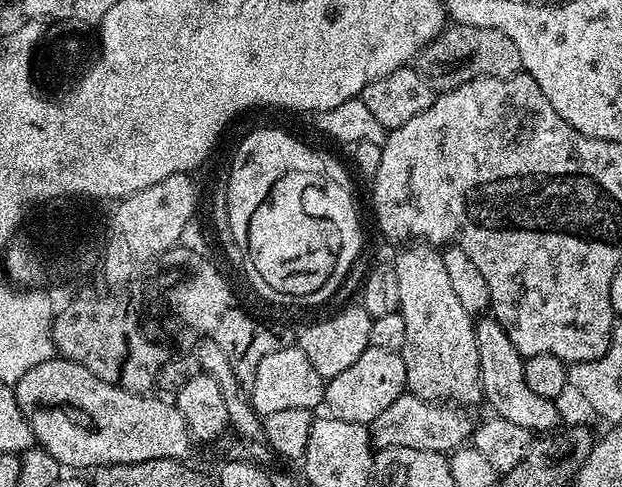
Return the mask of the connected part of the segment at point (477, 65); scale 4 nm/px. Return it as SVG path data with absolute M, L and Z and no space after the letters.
M455 23L444 26L432 43L426 43L423 46L417 56L417 69L431 82L431 86L435 88L436 92L442 93L457 89L457 85L465 85L469 81L477 81L485 77L507 79L510 75L520 74L521 53L517 53L517 45L513 45L513 41L509 41L509 37L505 37L505 33L501 33L497 29Z

